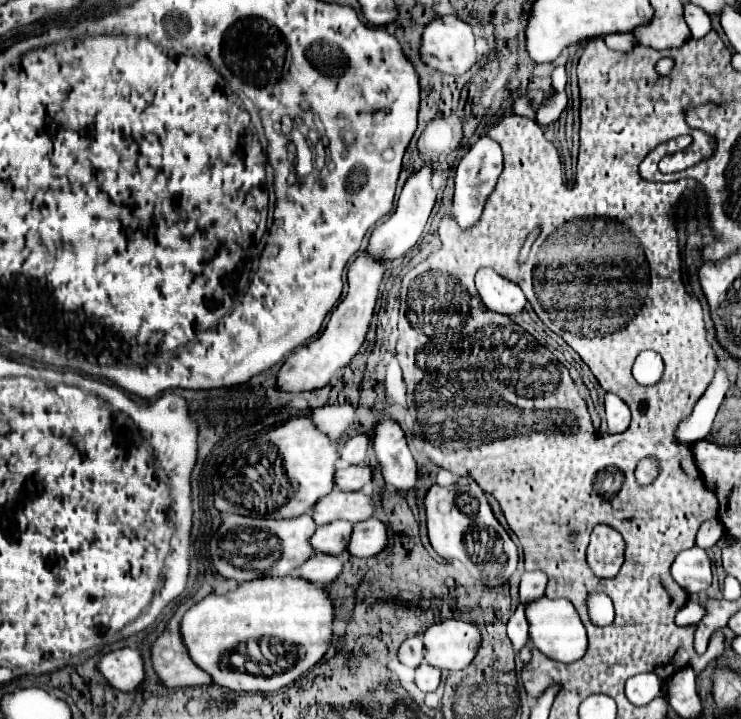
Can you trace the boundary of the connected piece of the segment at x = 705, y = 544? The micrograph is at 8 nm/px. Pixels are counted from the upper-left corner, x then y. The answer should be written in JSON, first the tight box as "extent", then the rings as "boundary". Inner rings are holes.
{"extent":[696,518,724,548],"boundary":[[[712,518],[708,522],[704,522],[698,530],[698,536],[696,536],[696,544],[700,548],[712,548],[724,534],[724,526],[718,518]]]}

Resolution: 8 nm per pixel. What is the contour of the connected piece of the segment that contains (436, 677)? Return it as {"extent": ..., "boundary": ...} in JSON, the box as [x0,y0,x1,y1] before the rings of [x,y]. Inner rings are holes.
{"extent":[416,666,442,692],"boundary":[[[420,666],[416,670],[416,686],[424,692],[436,692],[438,684],[440,684],[440,678],[442,678],[442,672],[434,666]]]}

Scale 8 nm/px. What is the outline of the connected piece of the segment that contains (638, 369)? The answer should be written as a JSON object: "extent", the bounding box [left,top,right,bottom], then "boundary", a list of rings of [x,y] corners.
{"extent":[632,350,664,384],"boundary":[[[652,350],[638,354],[632,370],[638,384],[656,384],[662,378],[662,372],[664,372],[664,362],[660,354]]]}

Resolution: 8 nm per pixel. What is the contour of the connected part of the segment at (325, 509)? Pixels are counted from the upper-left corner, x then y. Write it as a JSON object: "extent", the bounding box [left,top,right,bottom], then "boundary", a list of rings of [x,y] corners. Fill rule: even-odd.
{"extent":[312,488,374,526],"boundary":[[[336,488],[316,504],[312,518],[318,526],[334,520],[348,520],[356,524],[374,516],[374,510],[374,498],[370,494],[364,494],[362,490],[344,492]]]}

